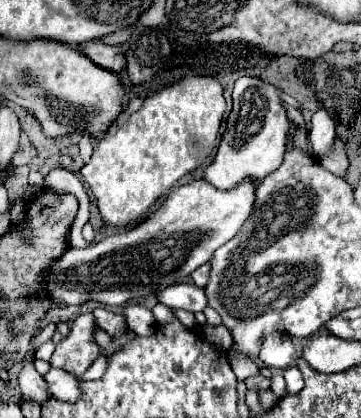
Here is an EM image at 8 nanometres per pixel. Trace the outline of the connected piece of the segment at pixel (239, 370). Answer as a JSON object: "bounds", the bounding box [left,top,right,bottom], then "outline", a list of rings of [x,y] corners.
{"bounds":[233,356,259,380],"outline":[[[241,356],[241,358],[237,358],[237,360],[233,362],[233,372],[237,374],[237,378],[239,378],[239,380],[245,380],[247,376],[259,374],[259,368],[251,362],[251,358]]]}

